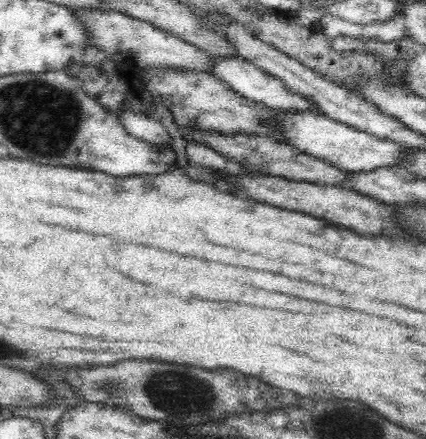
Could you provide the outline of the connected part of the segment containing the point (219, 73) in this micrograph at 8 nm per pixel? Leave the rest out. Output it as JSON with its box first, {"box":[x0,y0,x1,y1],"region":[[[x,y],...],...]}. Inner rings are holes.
{"box":[213,56,320,115],"region":[[[214,56],[214,62],[216,62],[216,65],[214,65],[213,75],[226,82],[232,90],[252,101],[264,104],[273,110],[283,111],[283,113],[293,113],[294,115],[298,115],[298,113],[320,114],[320,106],[318,104],[308,100],[304,94],[290,90],[286,86],[286,82],[280,80],[278,76],[264,72],[258,66],[242,58]]]}

